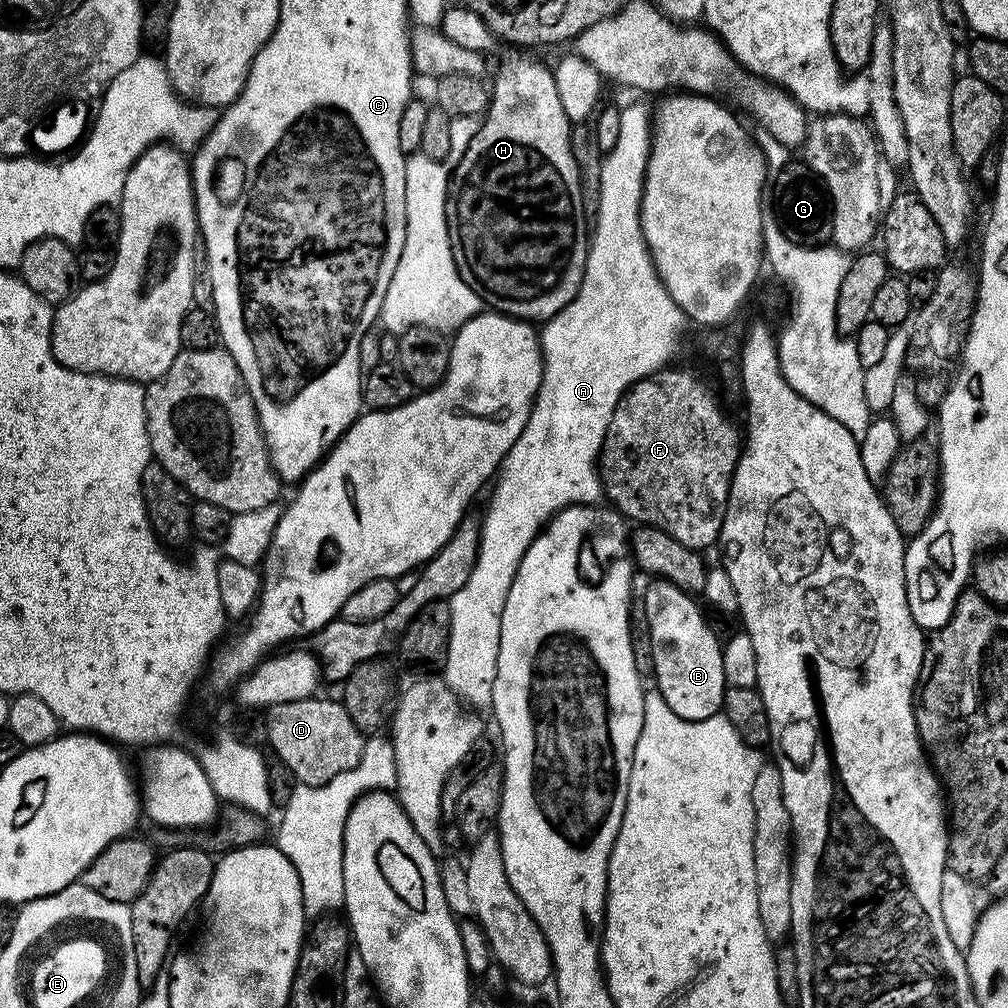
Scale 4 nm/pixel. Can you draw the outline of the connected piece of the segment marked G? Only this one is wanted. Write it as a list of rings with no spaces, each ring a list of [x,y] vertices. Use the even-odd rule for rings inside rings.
[[[789,162],[775,176],[770,184],[770,208],[782,234],[790,242],[805,244],[808,248],[827,245],[832,239],[832,205],[820,175],[805,162]]]

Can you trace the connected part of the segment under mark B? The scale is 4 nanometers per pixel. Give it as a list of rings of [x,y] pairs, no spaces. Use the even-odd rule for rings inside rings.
[[[659,578],[644,592],[642,607],[646,610],[650,642],[654,646],[655,691],[666,698],[666,706],[687,720],[705,720],[717,715],[724,707],[724,675],[722,644],[704,621],[697,601],[678,586]]]

